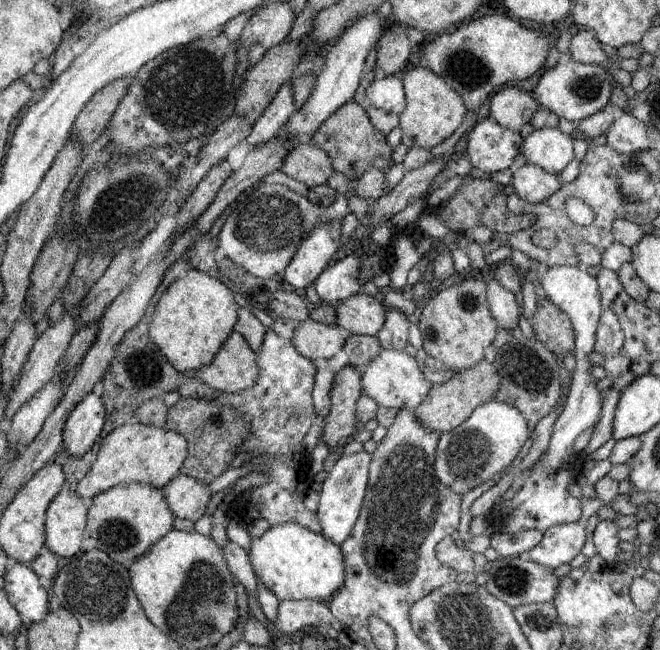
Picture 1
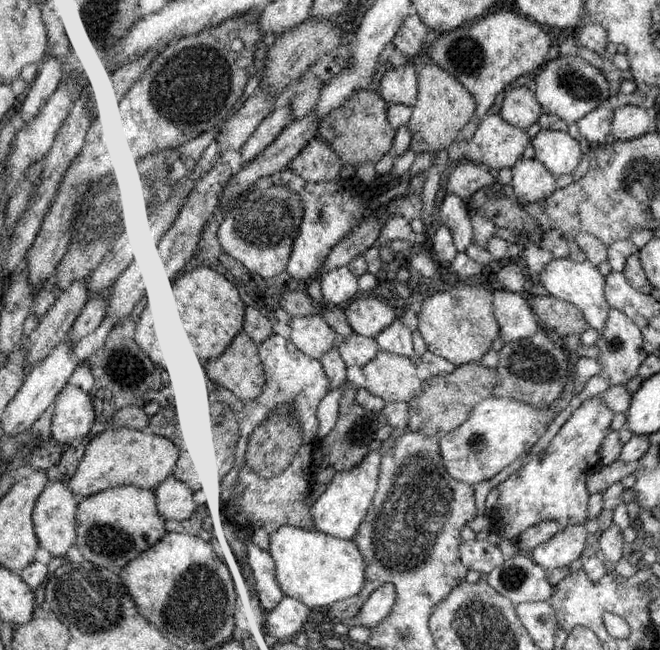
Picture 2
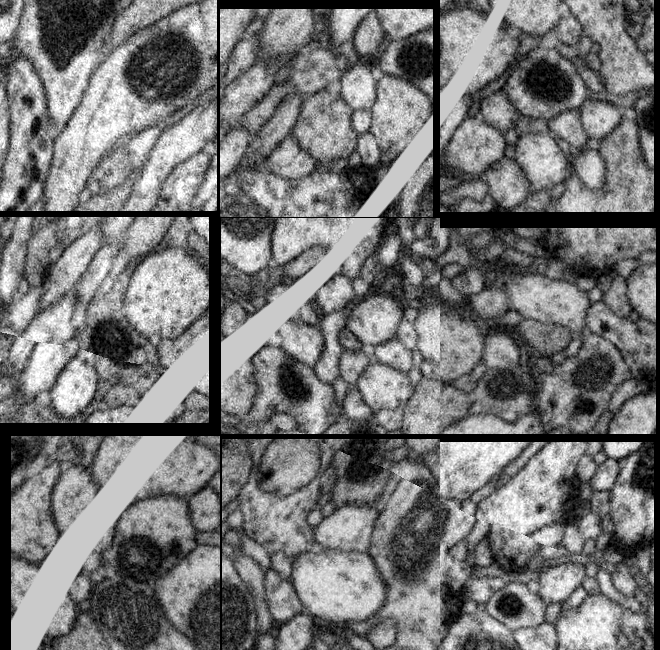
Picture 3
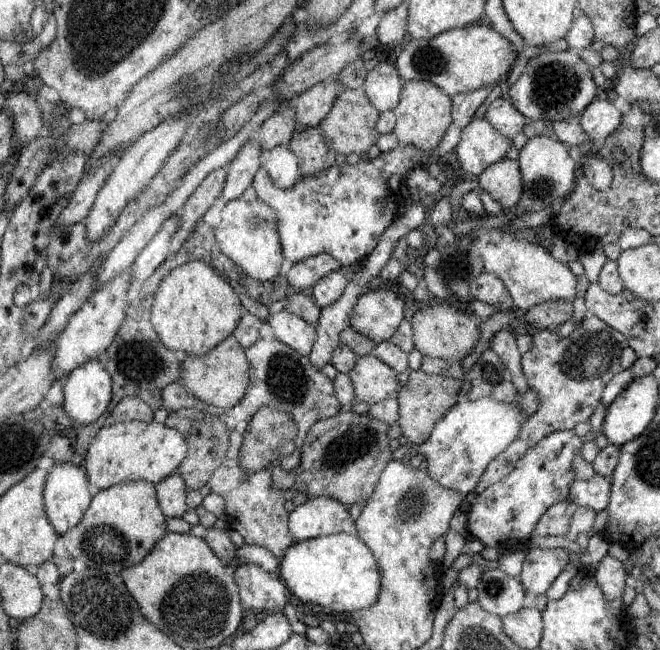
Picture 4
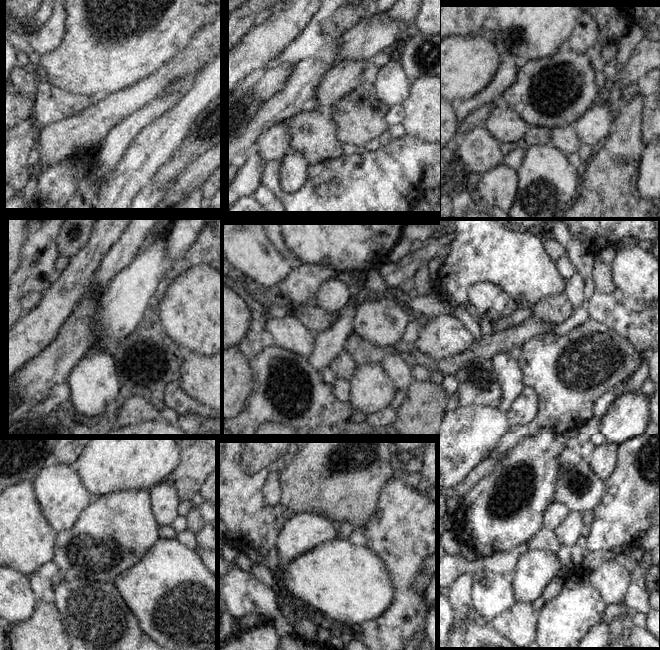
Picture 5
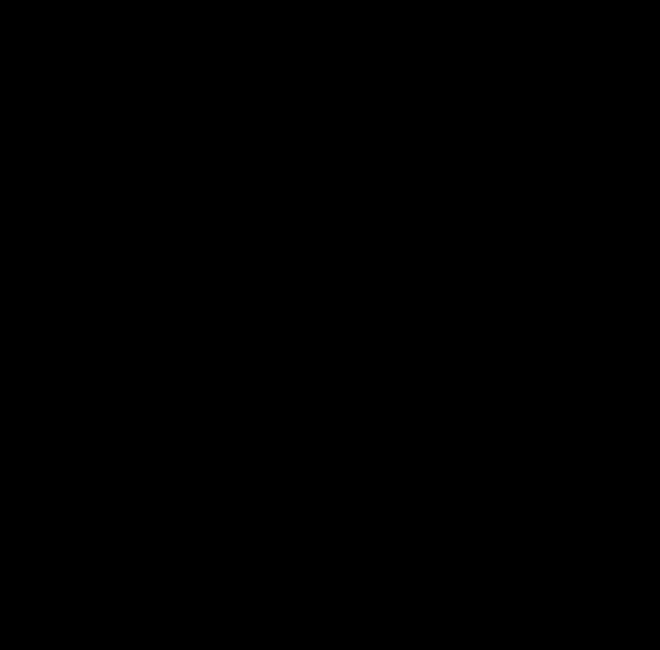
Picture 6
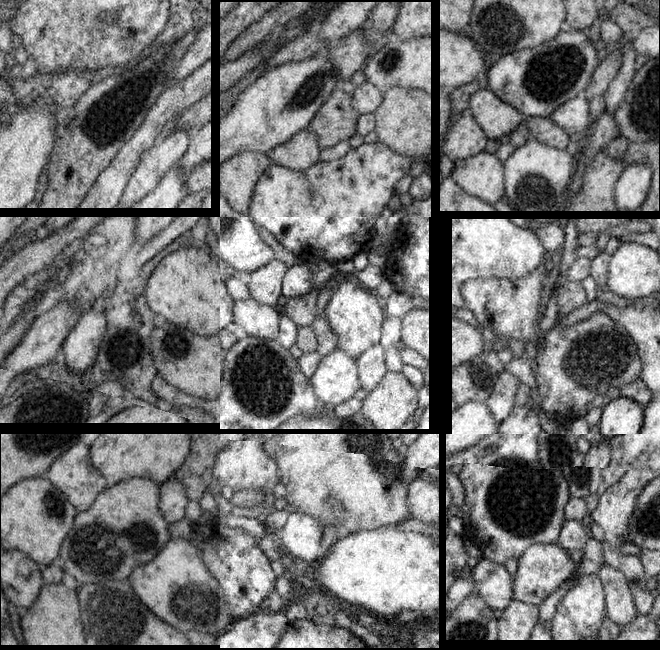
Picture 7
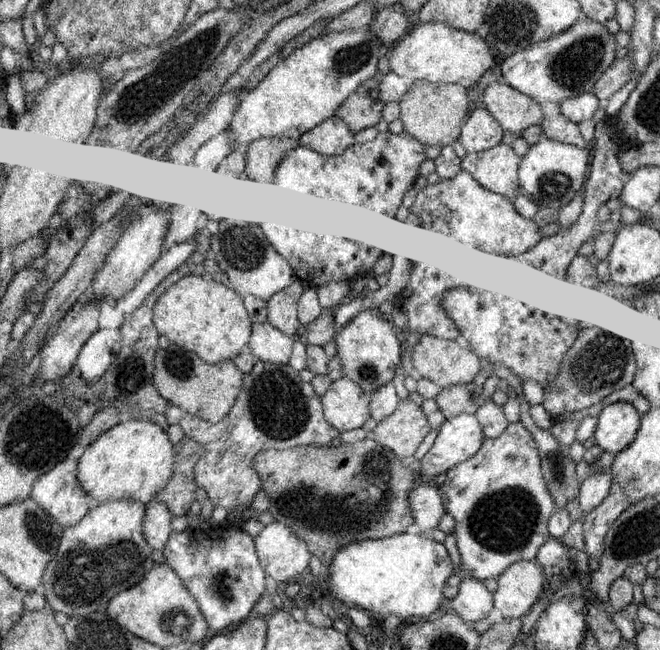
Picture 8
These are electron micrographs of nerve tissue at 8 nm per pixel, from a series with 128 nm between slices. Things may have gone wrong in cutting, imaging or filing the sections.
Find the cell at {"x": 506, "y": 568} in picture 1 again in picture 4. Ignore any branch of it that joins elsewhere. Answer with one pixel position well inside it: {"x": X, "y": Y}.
{"x": 498, "y": 594}

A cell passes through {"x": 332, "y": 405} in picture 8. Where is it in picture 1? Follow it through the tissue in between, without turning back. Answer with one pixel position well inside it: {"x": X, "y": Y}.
{"x": 396, "y": 381}

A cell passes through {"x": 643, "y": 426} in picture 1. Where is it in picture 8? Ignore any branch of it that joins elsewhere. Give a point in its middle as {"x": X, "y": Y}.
{"x": 617, "y": 427}

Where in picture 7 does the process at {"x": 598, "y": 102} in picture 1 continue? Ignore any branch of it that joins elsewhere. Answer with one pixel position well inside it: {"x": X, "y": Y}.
{"x": 538, "y": 82}

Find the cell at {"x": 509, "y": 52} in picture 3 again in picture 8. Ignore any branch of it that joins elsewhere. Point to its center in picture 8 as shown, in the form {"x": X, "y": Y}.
{"x": 433, "y": 52}

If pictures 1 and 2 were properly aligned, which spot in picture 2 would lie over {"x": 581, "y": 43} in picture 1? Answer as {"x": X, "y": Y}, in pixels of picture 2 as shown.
{"x": 591, "y": 39}

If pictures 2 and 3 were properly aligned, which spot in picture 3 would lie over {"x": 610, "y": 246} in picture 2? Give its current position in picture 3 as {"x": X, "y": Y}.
{"x": 602, "y": 269}

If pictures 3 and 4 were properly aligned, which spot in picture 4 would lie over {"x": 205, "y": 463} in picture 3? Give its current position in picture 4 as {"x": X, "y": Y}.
{"x": 173, "y": 448}

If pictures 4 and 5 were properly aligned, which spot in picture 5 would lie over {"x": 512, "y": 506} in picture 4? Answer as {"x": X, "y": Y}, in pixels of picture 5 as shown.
{"x": 511, "y": 503}

